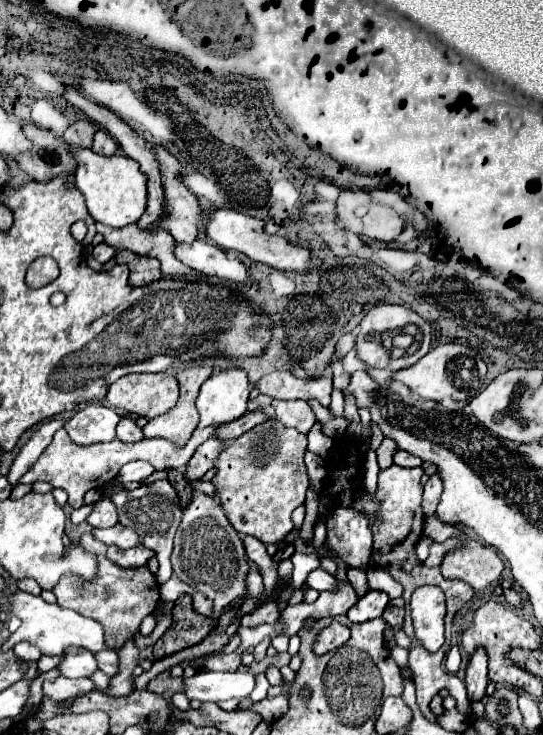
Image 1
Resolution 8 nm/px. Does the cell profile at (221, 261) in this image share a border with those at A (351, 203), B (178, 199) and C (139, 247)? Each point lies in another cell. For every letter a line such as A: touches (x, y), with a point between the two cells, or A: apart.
A: apart
B: touches (186, 242)
C: touches (183, 263)

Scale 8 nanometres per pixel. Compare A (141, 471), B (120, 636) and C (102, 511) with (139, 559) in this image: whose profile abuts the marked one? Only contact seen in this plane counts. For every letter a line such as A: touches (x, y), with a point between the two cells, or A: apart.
A: apart
B: touches (119, 565)
C: apart

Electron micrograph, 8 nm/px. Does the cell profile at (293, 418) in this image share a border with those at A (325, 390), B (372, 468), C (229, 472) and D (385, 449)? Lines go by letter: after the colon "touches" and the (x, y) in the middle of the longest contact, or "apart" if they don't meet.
A: touches (291, 399)
B: apart
C: touches (288, 426)
D: apart

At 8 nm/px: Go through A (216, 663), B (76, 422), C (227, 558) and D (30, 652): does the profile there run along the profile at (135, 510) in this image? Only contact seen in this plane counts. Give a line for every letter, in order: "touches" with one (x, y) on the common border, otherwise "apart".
A: apart
B: apart
C: touches (176, 530)
D: apart

